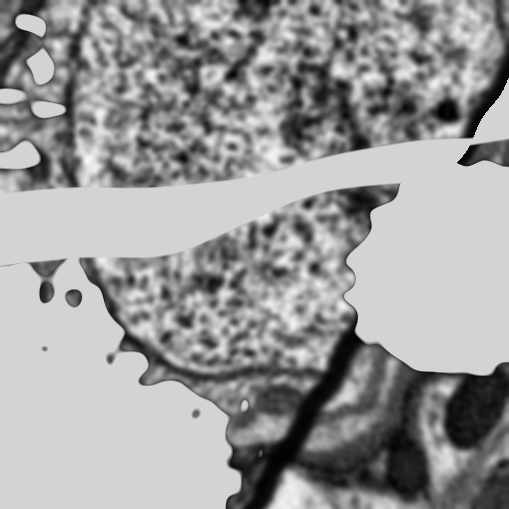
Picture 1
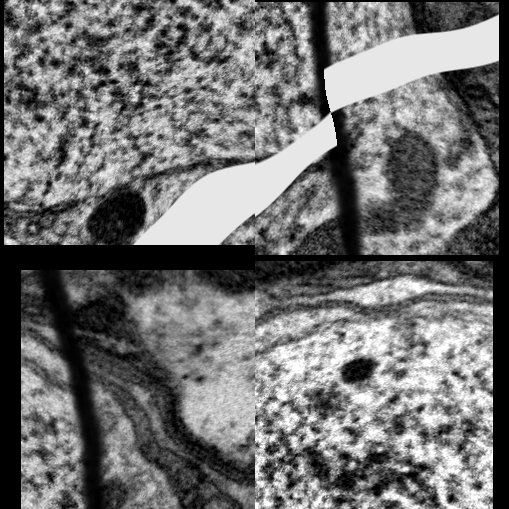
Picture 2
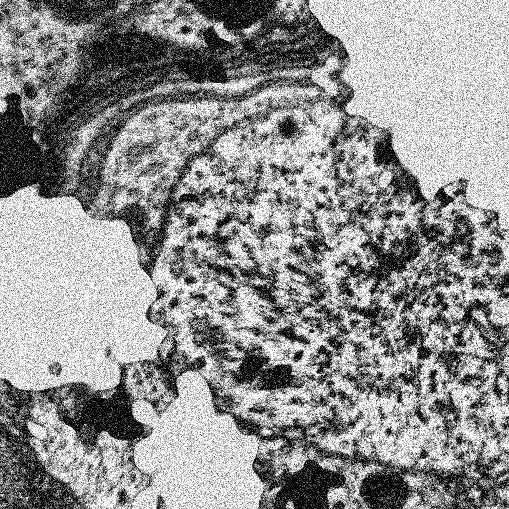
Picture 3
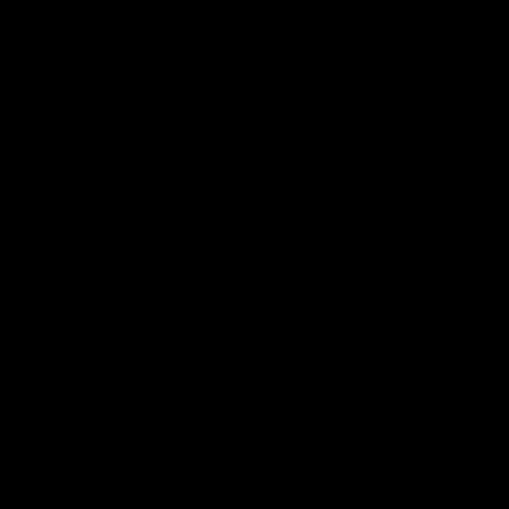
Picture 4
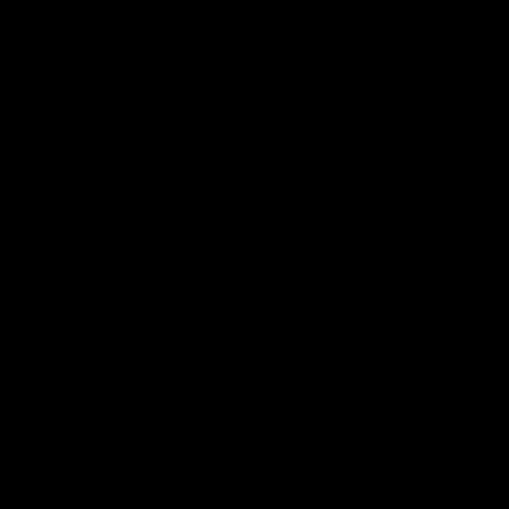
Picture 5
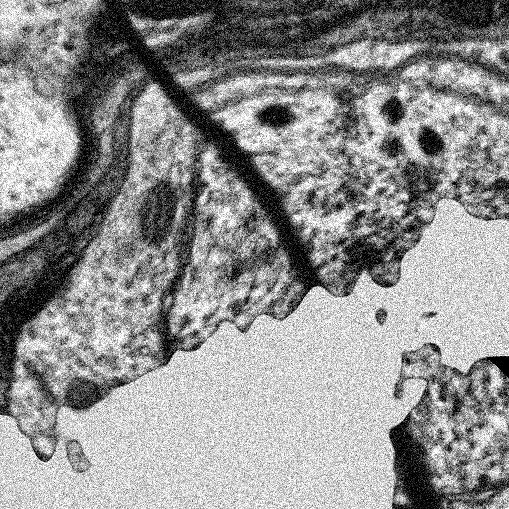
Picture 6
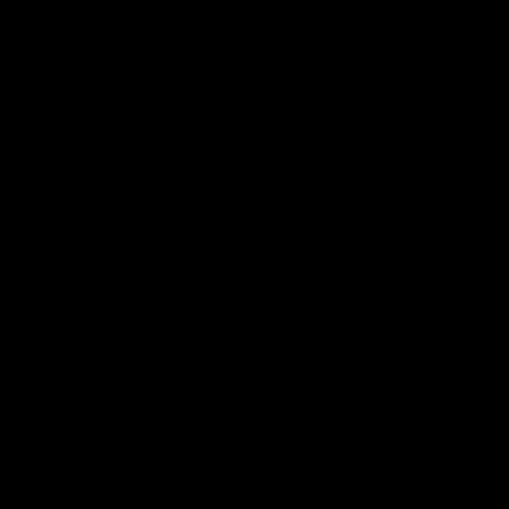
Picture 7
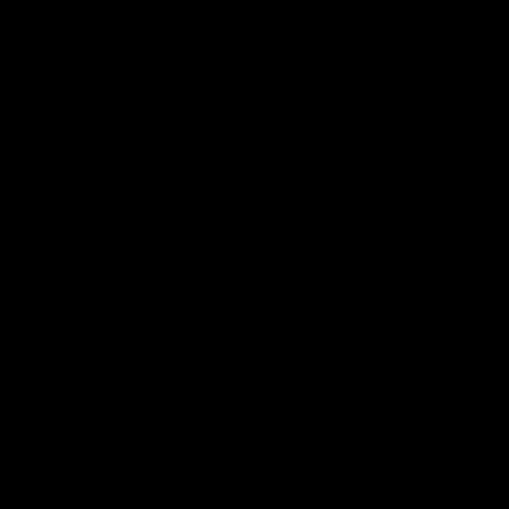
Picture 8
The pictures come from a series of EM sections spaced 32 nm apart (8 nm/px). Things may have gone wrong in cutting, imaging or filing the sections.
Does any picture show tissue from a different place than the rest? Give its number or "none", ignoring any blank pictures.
none

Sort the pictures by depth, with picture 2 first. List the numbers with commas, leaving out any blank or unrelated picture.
2, 3, 6, 1

